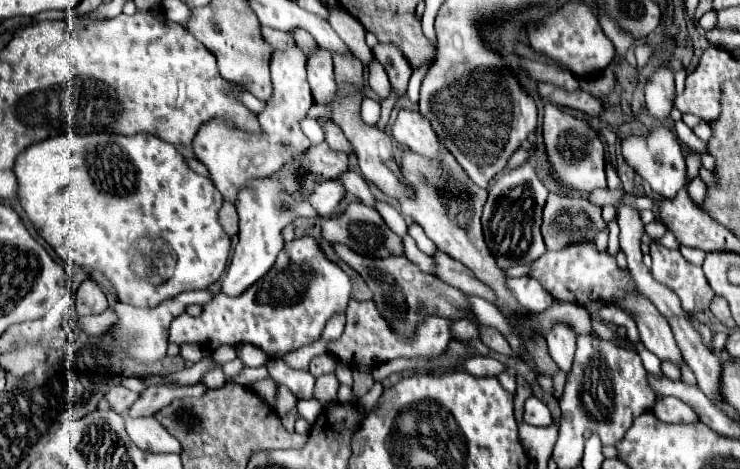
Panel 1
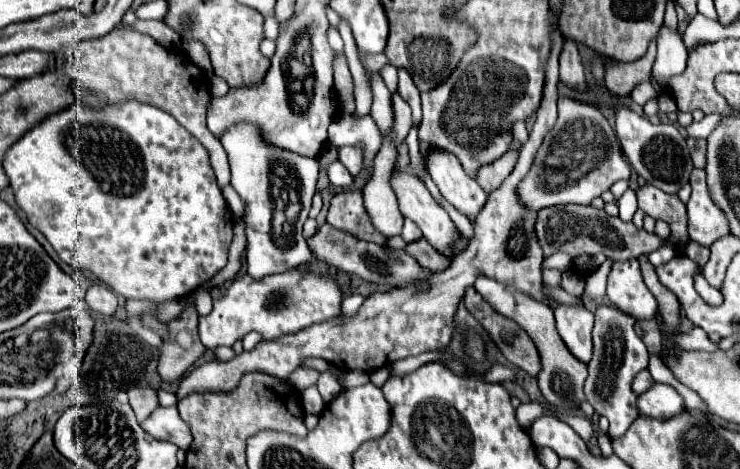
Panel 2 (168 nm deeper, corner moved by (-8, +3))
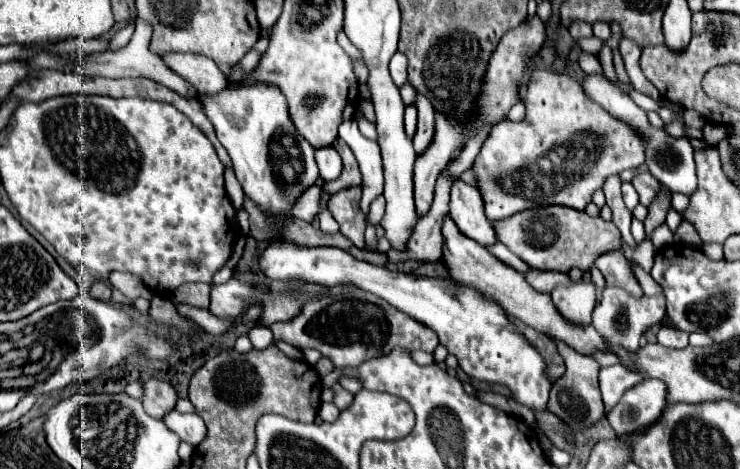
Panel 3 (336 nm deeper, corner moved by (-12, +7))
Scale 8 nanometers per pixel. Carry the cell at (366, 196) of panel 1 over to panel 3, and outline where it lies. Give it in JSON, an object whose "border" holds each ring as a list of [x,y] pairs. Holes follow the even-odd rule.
{"border":[[[334,146],[330,148],[320,148],[316,150],[316,162],[320,166],[320,176],[322,180],[330,182],[330,180],[336,180],[342,172],[342,158],[340,154],[334,150]]]}

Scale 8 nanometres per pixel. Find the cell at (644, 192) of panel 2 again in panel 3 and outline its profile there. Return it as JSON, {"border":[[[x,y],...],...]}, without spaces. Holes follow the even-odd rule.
{"border":[[[638,174],[634,176],[632,180],[636,192],[640,194],[640,202],[644,204],[652,204],[654,202],[654,196],[660,192],[660,182],[656,178],[652,178],[652,174]]]}

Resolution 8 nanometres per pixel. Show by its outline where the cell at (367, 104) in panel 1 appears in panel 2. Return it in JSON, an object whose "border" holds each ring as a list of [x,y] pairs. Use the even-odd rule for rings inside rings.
{"border":[[[343,113],[330,124],[328,128],[328,140],[334,146],[356,146],[362,150],[362,172],[372,174],[374,156],[378,154],[382,140],[380,130],[374,124],[372,116],[354,118],[350,114]]]}

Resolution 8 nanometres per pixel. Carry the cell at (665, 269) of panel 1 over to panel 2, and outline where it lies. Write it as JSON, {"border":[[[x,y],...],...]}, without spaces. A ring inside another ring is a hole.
{"border":[[[702,272],[696,274],[694,284],[696,284],[696,292],[704,298],[704,302],[708,302],[708,304],[718,304],[718,302],[722,300],[722,294],[720,294],[716,288],[708,286],[708,282],[702,278]]]}

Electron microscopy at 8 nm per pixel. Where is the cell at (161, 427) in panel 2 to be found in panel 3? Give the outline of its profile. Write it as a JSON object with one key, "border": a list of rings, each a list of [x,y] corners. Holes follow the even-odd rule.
{"border":[[[170,410],[162,422],[168,426],[168,430],[176,432],[180,440],[190,442],[192,446],[198,446],[202,438],[206,436],[206,426],[204,420],[198,414],[182,414],[178,410]]]}

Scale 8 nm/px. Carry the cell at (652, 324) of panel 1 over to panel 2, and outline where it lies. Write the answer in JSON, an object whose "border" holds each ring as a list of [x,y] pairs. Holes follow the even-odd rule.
{"border":[[[636,258],[626,262],[612,262],[606,296],[612,306],[630,316],[636,316],[638,320],[656,318],[658,302],[646,288]]]}

